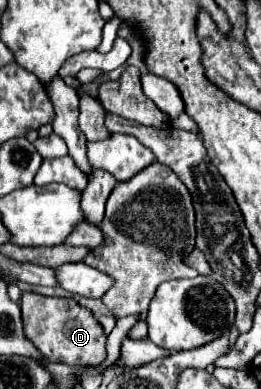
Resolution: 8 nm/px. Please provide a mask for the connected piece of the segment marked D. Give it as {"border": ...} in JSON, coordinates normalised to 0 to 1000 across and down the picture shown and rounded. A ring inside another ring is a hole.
{"border":[[[88,751],[73,787],[88,802],[96,864],[172,925],[257,941],[349,941],[402,925],[410,864],[395,859],[387,833],[364,823],[349,797],[318,792],[280,766],[188,766],[134,751]]]}

